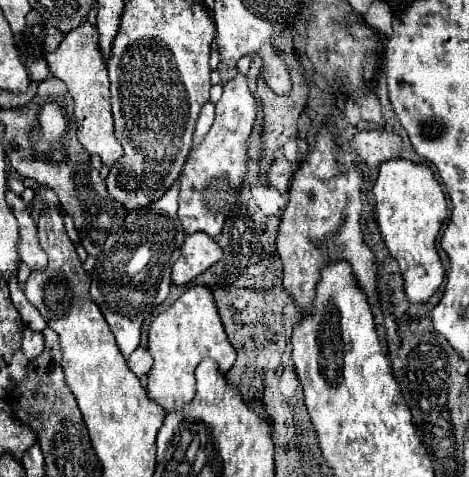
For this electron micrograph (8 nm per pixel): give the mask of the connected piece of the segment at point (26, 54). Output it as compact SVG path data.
M36 10L28 12L26 30L18 36L18 50L32 80L40 82L50 76L50 70L46 68L46 54L54 52L62 38L64 34L48 24Z

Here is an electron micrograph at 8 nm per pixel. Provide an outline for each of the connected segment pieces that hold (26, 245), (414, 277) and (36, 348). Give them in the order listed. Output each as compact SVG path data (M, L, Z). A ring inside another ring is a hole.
M8 190L6 194L6 202L12 208L16 220L18 220L18 254L20 260L26 262L30 266L30 270L38 270L38 268L46 268L48 264L48 256L46 252L40 248L38 244L38 234L36 234L36 222L30 218L26 204L22 202L20 196L16 196L12 190Z
M404 158L388 160L380 166L374 182L376 221L384 244L398 260L410 302L426 302L444 280L444 266L436 250L436 236L448 218L444 192L426 164L414 164Z
M24 328L24 338L22 338L22 352L26 354L28 360L34 360L44 348L44 336L40 332L34 332L30 328Z

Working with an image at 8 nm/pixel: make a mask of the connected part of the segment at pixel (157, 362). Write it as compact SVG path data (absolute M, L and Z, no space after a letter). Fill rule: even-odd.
M190 286L172 306L158 314L148 328L148 352L152 354L154 364L148 372L146 390L166 412L178 410L194 398L194 370L204 358L214 358L220 372L226 374L236 360L236 350L224 332L214 304L214 292L206 286Z

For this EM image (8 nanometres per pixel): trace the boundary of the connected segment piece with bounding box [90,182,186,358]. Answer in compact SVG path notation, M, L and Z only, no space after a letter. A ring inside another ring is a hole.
M174 182L154 204L146 206L144 210L130 210L122 228L108 236L92 270L90 296L106 316L116 344L126 358L140 344L142 322L158 304L166 300L170 290L170 272L186 238L176 214L178 194L180 188Z

